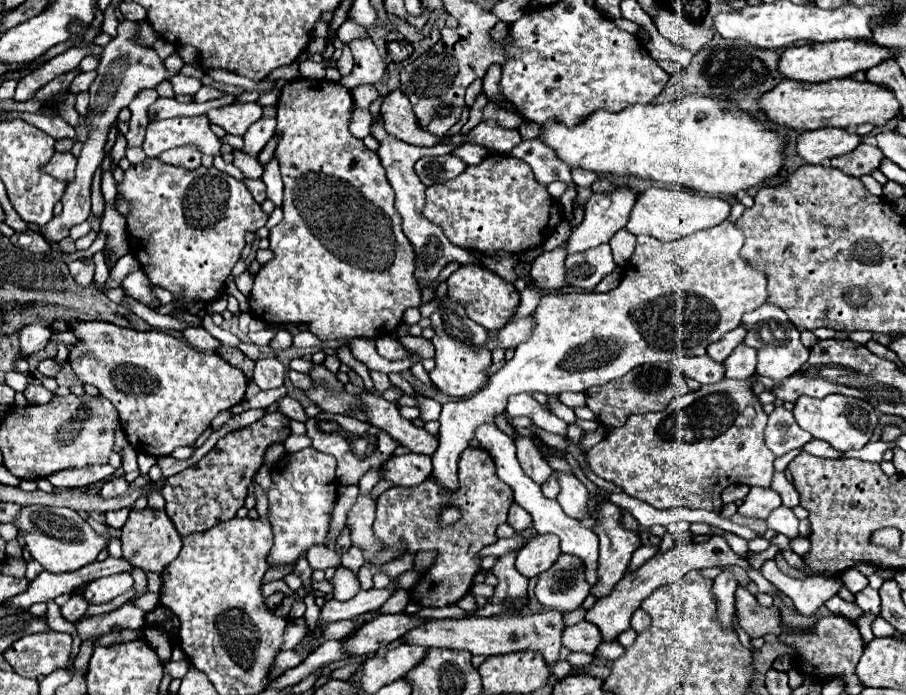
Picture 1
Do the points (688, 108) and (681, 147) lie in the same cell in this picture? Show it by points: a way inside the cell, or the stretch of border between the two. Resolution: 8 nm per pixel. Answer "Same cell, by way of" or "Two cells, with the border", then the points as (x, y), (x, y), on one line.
Same cell, by way of (688, 126)

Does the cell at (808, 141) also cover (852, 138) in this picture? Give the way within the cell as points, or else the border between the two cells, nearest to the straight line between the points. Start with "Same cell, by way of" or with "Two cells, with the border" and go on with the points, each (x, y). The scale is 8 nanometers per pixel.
Same cell, by way of (811, 144), (835, 148)

